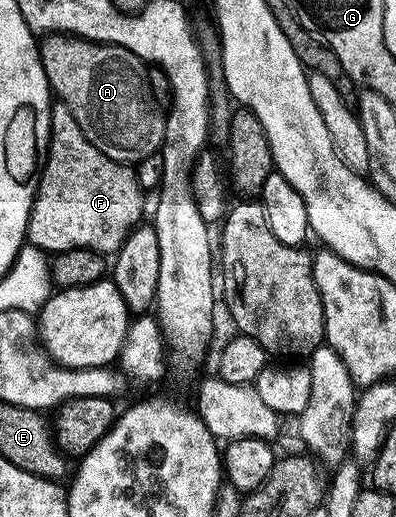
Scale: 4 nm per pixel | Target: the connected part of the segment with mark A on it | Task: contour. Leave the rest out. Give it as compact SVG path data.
M55 34L47 37L40 46L42 52L42 63L44 64L44 72L50 81L50 89L53 97L57 99L61 105L68 108L68 112L72 112L72 116L80 124L80 128L88 136L88 140L93 142L96 148L100 148L100 152L104 152L104 156L108 156L117 162L127 164L139 164L138 162L146 162L150 157L157 155L161 151L163 144L166 143L166 119L164 106L154 99L154 90L150 87L150 74L147 63L141 62L137 56L130 50L124 49L123 46L102 46L98 42L85 42L82 38L72 38L64 34Z

